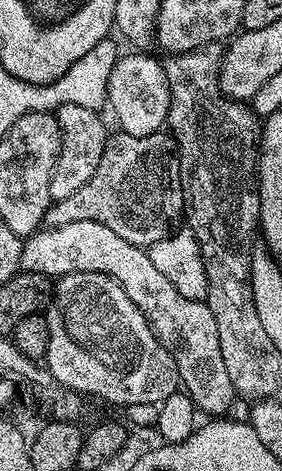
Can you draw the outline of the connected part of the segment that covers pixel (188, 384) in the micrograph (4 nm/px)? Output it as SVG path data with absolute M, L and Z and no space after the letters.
M83 221L82 223L66 223L66 227L54 227L53 229L41 227L24 242L21 270L25 273L41 273L53 279L59 279L71 273L106 273L112 277L130 295L130 299L142 311L142 315L148 320L148 326L153 329L165 347L172 353L176 361L176 369L180 373L180 385L192 397L192 401L201 414L224 415L235 401L238 394L234 383L230 383L230 374L226 371L226 362L222 359L222 343L218 343L218 323L214 323L214 315L210 307L204 301L186 299L186 295L178 295L174 291L174 283L150 263L147 252L141 246L134 243L126 243L110 227L102 227L102 223Z

